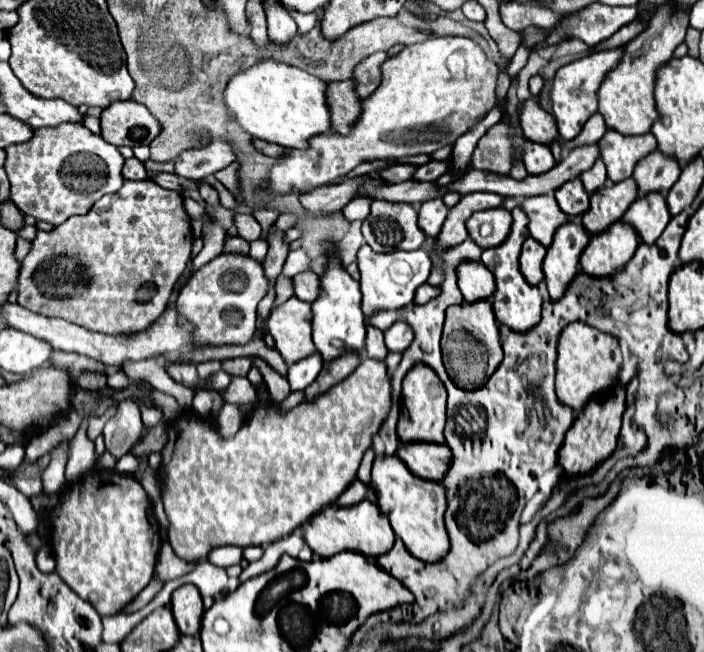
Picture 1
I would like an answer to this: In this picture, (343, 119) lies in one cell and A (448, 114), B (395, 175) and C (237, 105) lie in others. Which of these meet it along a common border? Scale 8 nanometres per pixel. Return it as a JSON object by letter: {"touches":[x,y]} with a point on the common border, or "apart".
{"A":{"touches":[351,124]},"B":"apart","C":{"touches":[327,106]}}

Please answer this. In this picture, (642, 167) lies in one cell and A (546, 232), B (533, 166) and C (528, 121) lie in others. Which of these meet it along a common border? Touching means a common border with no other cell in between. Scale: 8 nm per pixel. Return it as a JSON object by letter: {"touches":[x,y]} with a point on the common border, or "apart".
{"A":"apart","B":"apart","C":"apart"}

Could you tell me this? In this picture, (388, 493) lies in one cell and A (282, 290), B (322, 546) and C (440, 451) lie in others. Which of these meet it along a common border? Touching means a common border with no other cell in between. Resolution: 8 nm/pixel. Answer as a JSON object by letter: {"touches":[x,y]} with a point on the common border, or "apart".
{"A":"apart","B":{"touches":[387,518]},"C":{"touches":[414,473]}}

